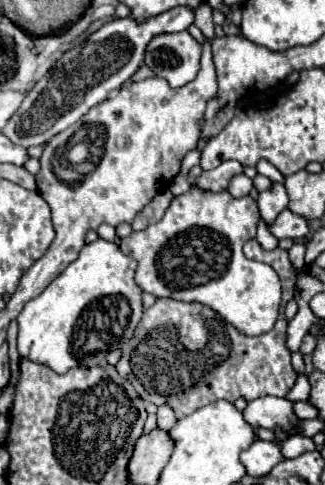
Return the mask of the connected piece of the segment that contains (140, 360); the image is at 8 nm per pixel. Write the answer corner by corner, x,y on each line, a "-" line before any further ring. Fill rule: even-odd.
256,238
248,240
244,246
248,246
250,260
270,264
284,284
282,310
270,332
246,336
204,304
158,298
152,308
144,310
132,340
122,346
122,358
116,364
120,376
132,382
144,402
172,406
178,420
216,400
234,402
240,396
254,400
266,394
286,396
296,382
298,374
290,364
292,352
286,346
288,320
284,316
284,306
294,298
298,272
284,248
264,250

